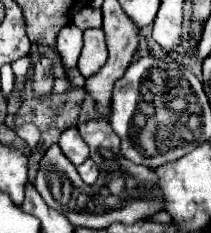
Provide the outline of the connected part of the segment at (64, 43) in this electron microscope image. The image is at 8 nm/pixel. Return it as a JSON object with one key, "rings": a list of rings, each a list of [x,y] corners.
{"rings":[[[74,24],[64,26],[56,36],[56,50],[58,50],[66,70],[76,68],[76,62],[78,62],[80,50],[82,50],[82,32]]]}

